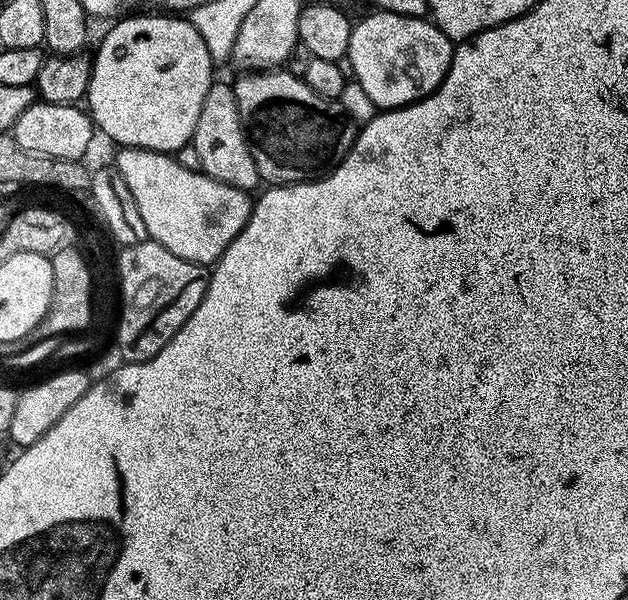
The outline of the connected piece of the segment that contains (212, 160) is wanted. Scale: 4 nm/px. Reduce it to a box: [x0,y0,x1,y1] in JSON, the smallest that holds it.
[190,82,261,190]

